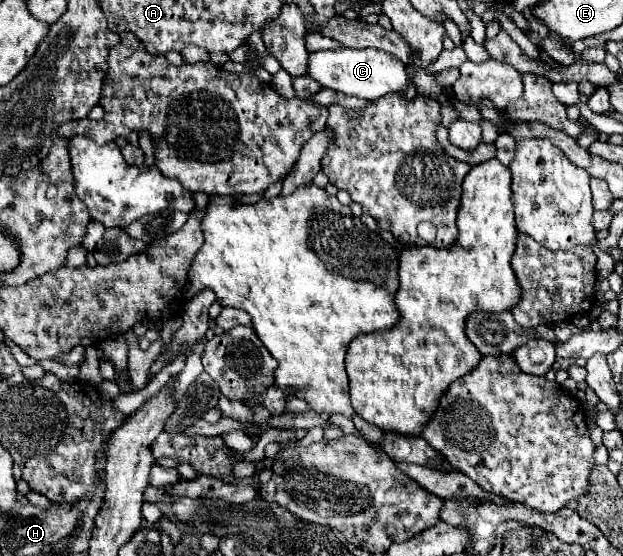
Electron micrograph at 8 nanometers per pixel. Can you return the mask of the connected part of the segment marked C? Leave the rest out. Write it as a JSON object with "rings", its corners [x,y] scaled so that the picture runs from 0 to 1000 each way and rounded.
{"rings":[[[531,88],[531,92],[506,92],[496,95],[493,135],[506,142],[512,153],[547,164],[554,171],[583,174],[583,178],[612,178],[624,167],[640,167],[653,156],[657,138],[650,131],[650,117],[624,95],[612,95],[605,88]]]}

